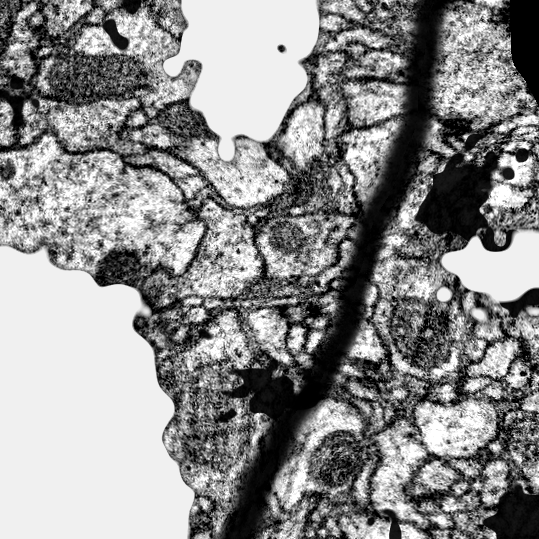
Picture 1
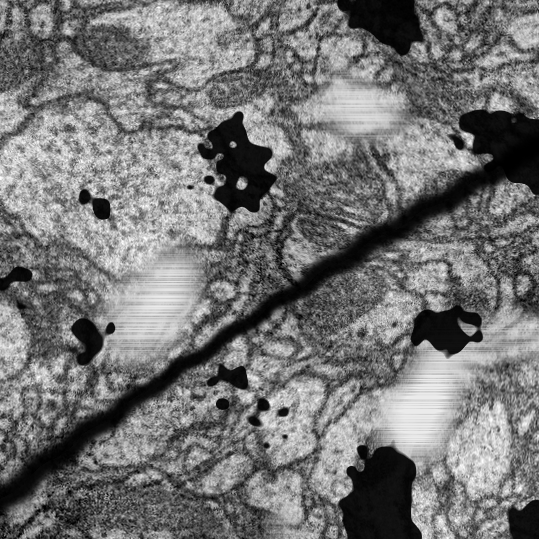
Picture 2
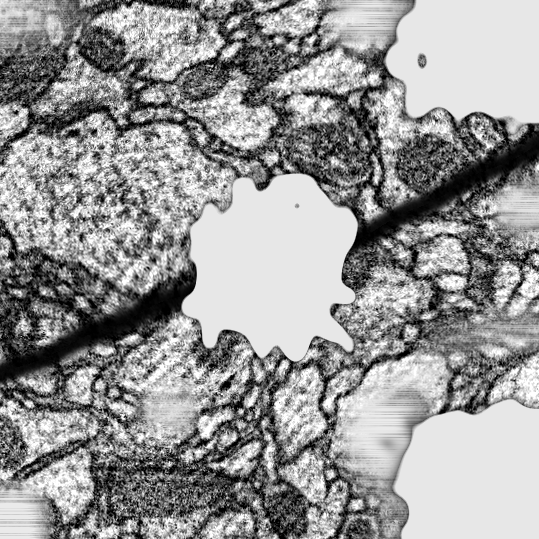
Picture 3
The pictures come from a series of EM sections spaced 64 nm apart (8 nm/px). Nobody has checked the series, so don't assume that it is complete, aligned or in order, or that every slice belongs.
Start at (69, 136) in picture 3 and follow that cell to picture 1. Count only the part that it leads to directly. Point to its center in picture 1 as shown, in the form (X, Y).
(33, 230)

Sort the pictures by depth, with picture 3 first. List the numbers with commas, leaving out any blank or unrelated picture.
3, 2, 1

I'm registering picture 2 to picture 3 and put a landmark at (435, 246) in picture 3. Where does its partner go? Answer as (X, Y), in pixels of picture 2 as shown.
(427, 269)

